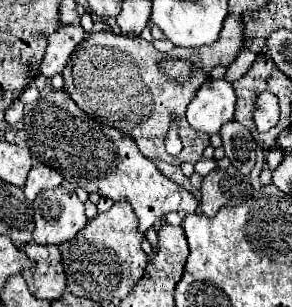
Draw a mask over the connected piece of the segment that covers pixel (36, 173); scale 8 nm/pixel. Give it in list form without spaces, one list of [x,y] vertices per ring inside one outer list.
[[[34,163],[30,173],[28,173],[28,181],[24,185],[24,193],[30,201],[34,201],[42,191],[46,189],[56,189],[62,183],[62,175],[42,163]]]

